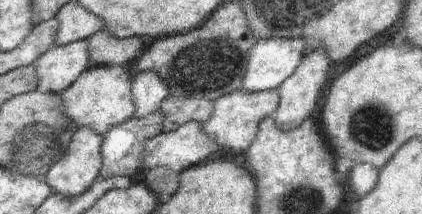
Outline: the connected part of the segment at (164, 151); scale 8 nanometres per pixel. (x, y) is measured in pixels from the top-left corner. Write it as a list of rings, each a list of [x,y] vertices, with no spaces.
[[[190,121],[145,142],[143,169],[166,167],[180,173],[208,160],[218,147],[216,137],[206,134],[199,122]]]

